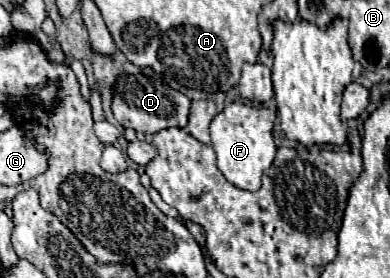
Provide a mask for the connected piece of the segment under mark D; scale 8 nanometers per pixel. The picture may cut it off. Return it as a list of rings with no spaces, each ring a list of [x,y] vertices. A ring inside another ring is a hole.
[[[143,74],[123,76],[121,80],[117,80],[113,88],[113,114],[123,128],[133,128],[135,132],[157,134],[173,126],[185,128],[189,118],[189,106],[191,106],[191,100],[185,94],[169,88],[161,80],[153,80]]]

